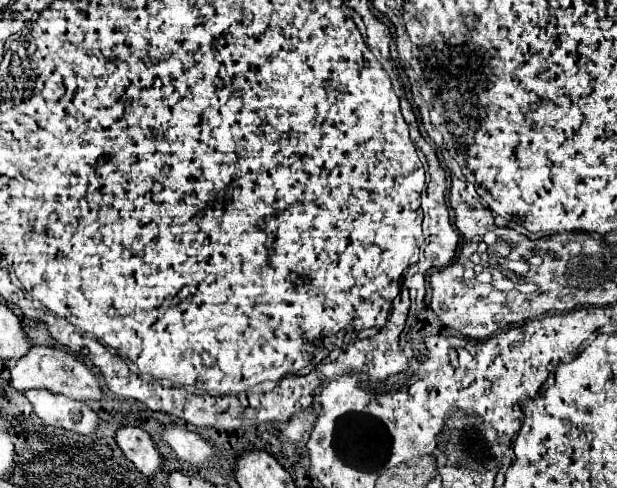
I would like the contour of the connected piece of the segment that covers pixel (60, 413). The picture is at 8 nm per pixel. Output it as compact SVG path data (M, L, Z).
M45 388L23 394L31 402L35 414L49 426L59 426L77 434L93 434L97 430L99 418L85 402L51 394Z

